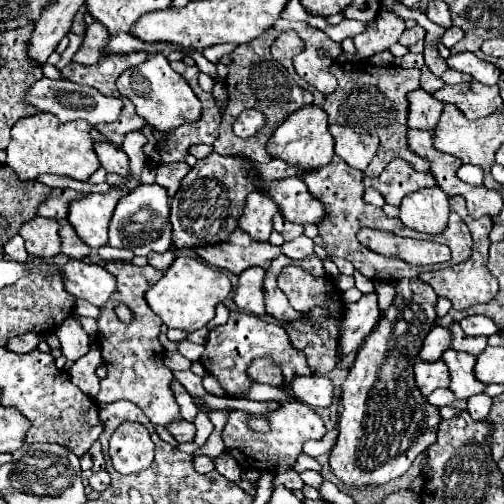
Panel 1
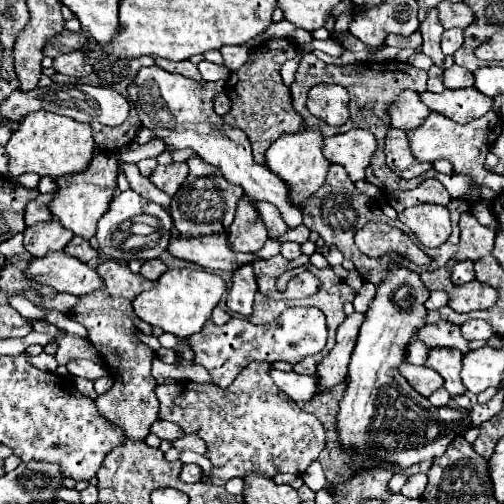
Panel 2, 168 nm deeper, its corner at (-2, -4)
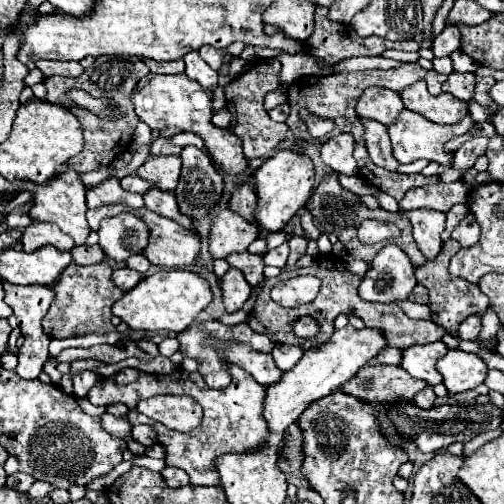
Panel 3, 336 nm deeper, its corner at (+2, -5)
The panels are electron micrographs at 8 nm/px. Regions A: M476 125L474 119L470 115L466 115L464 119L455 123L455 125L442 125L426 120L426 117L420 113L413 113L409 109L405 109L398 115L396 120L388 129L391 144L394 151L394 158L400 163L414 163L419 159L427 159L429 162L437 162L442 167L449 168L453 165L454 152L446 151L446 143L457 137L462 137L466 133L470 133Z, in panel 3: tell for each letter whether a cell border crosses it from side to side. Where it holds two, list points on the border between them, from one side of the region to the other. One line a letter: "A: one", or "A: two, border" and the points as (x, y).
A: one

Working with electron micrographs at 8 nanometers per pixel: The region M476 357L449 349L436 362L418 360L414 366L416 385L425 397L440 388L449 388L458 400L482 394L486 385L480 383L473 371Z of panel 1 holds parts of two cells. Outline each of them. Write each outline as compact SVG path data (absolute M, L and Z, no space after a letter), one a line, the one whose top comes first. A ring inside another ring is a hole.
M449 349L442 353L441 360L448 365L451 384L450 391L458 400L468 400L468 398L482 394L486 390L486 385L480 383L473 371L476 364L476 357L465 352Z
M441 359L436 362L418 360L414 366L414 376L420 393L425 397L437 389L449 388L451 384L448 365Z

